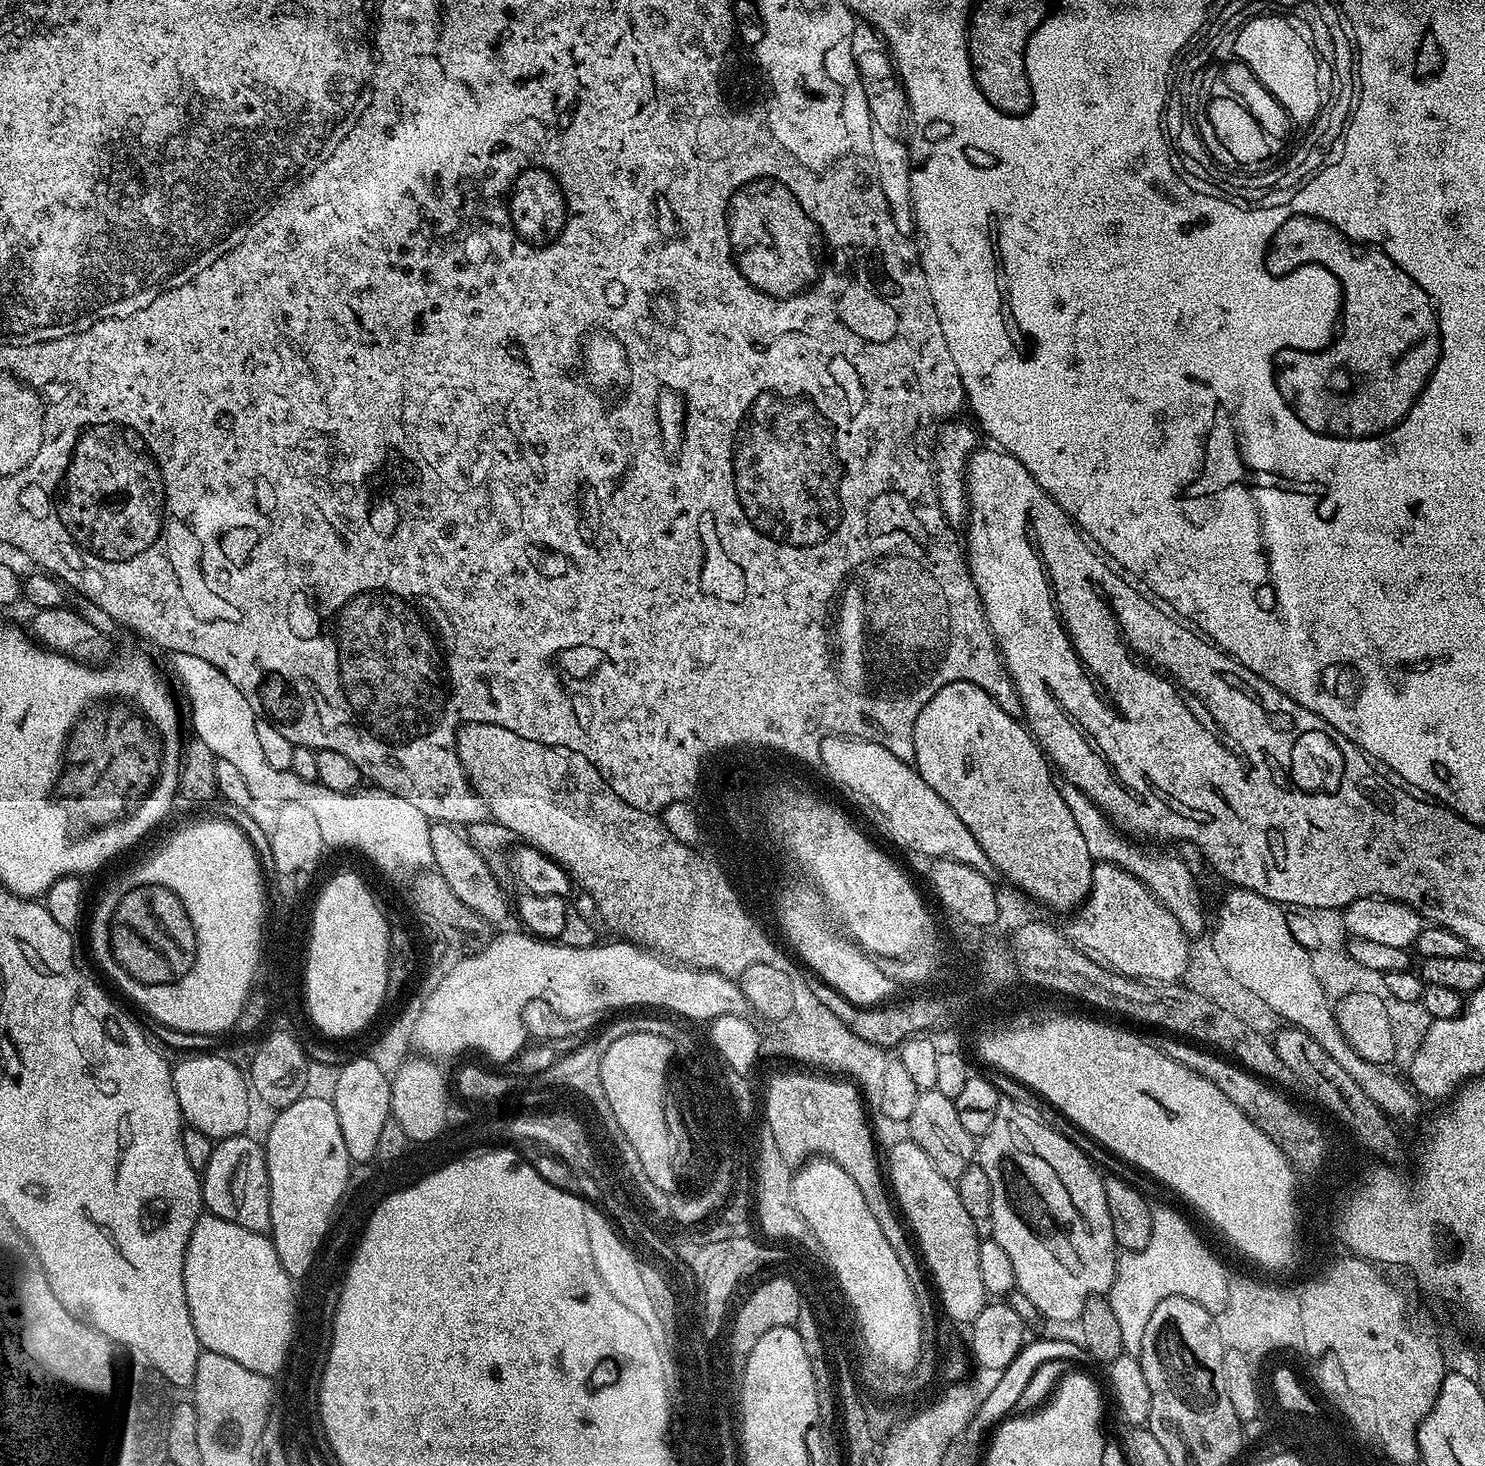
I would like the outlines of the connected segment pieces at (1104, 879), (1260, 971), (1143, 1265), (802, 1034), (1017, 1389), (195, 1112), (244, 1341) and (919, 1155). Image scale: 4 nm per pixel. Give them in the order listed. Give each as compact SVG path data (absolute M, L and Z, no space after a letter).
M1097 863L1093 867L1092 890L1072 918L1066 927L1068 939L1122 976L1176 982L1189 966L1190 937L1178 918L1155 899L1136 875L1117 864Z
M1234 886L1227 890L1228 892L1225 894L1218 910L1216 924L1212 932L1212 941L1210 941L1210 947L1225 971L1232 979L1261 998L1273 1015L1277 1017L1280 1015L1286 1020L1285 1023L1306 1031L1331 1056L1336 1064L1340 1064L1340 1067L1358 1083L1363 1092L1388 1117L1395 1121L1398 1119L1404 1122L1416 1119L1419 1099L1413 1089L1403 1079L1400 1081L1394 1075L1388 1073L1385 1067L1366 1062L1353 1050L1342 1034L1339 1019L1336 1014L1333 1014L1330 1006L1332 1004L1331 999L1325 994L1314 974L1311 951L1302 947L1298 940L1295 940L1290 927L1288 927L1287 911L1281 905L1274 903L1272 899L1263 898L1262 895L1254 893L1249 888Z
M1152 1208L1152 1233L1150 1240L1141 1252L1124 1252L1116 1261L1116 1277L1112 1288L1106 1294L1110 1306L1114 1306L1114 1314L1118 1318L1118 1327L1122 1333L1122 1346L1128 1354L1139 1353L1142 1334L1146 1322L1150 1322L1150 1314L1154 1314L1154 1306L1168 1296L1185 1296L1198 1306L1209 1310L1222 1309L1225 1290L1224 1276L1221 1275L1223 1263L1196 1237L1196 1232L1172 1208Z
M803 971L792 972L790 982L794 988L794 1006L789 1016L782 1021L785 1028L781 1050L790 1059L797 1060L800 1064L809 1064L812 1067L809 1069L819 1070L824 1074L835 1074L840 1078L851 1078L869 1105L879 1105L882 1098L882 1082L886 1078L886 1066L890 1059L889 1053L878 1045L863 1041L839 1021L832 1011L826 1010L811 992L811 983L808 980L804 981L805 978Z
M1032 1340L1027 1341L1023 1348L1020 1349L1019 1354L1017 1354L1013 1360L1010 1362L1010 1366L1004 1368L1004 1370L999 1373L999 1376L995 1379L996 1384L989 1390L988 1394L981 1397L981 1400L977 1403L977 1408L975 1414L973 1414L970 1423L967 1424L964 1431L965 1443L969 1446L976 1445L984 1436L992 1430L995 1429L1004 1419L1007 1419L1013 1410L1018 1405L1019 1397L1026 1384L1030 1382L1032 1374L1035 1370L1040 1367L1040 1365L1054 1360L1063 1360L1067 1364L1083 1365L1080 1364L1084 1360L1087 1361L1088 1355L1085 1351L1083 1345L1077 1341L1070 1340Z
M223 1054L216 1056L188 1056L185 1060L175 1061L172 1069L174 1094L178 1094L178 1106L184 1115L187 1127L197 1128L202 1134L211 1136L213 1141L225 1140L227 1136L238 1136L245 1131L248 1124L248 1096L250 1100L250 1084L245 1073L240 1072Z
M201 1214L186 1246L182 1282L186 1286L186 1306L190 1306L190 1318L203 1351L226 1354L226 1358L234 1358L246 1370L269 1378L289 1363L288 1351L292 1348L296 1322L298 1326L298 1298L296 1302L292 1293L293 1277L281 1266L276 1248L265 1233L246 1230L234 1222L226 1222L226 1218Z
M901 1138L889 1150L888 1160L886 1156L886 1176L890 1181L895 1203L930 1273L943 1315L957 1326L970 1326L990 1300L987 1290L982 1286L982 1274L978 1270L978 1250L982 1236L981 1233L976 1233L977 1221L966 1214L966 1206L962 1206L962 1198L958 1198L955 1183L942 1178L942 1174L938 1174L938 1166L934 1166L934 1162L926 1158L926 1150L922 1150L922 1146L912 1140Z

